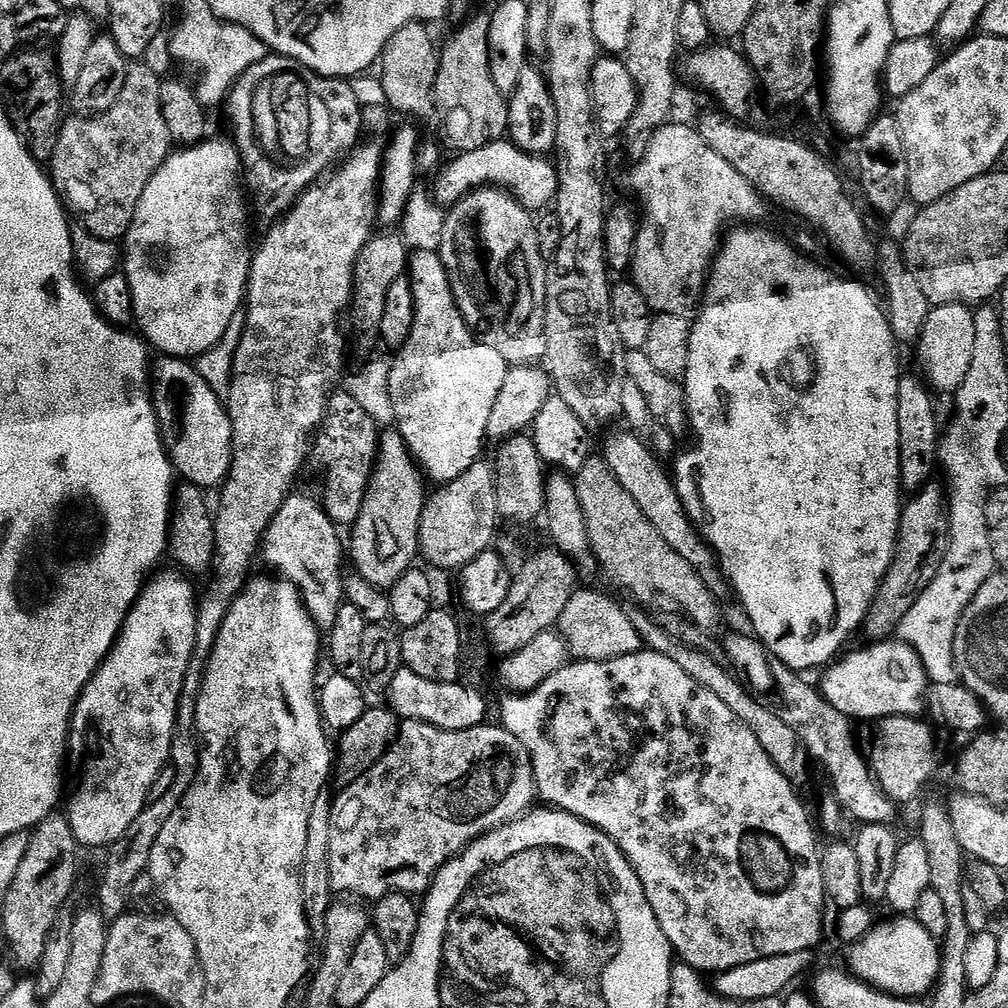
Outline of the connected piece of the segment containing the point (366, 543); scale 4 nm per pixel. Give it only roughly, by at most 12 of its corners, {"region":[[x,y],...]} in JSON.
{"region":[[381,431],[350,540],[355,571],[390,590],[418,560],[426,477]]}

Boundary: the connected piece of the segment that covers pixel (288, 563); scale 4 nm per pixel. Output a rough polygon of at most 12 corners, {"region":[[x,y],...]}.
{"region":[[293,494],[262,560],[334,628],[346,544],[317,497]]}

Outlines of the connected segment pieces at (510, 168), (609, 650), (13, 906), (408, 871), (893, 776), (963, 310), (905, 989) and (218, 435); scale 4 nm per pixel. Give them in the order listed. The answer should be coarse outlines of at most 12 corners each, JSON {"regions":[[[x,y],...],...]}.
{"regions":[[[508,138],[460,152],[436,184],[453,206],[495,186],[532,214],[560,191],[557,165]],[[575,590],[556,628],[578,662],[643,649],[608,595]],[[64,814],[36,825],[3,900],[15,967],[36,970],[76,884]],[[405,720],[332,802],[333,893],[427,893],[537,803],[503,726]],[[923,719],[875,721],[866,759],[887,796],[916,796],[936,768]],[[937,305],[916,350],[933,391],[954,394],[974,354],[975,313]],[[915,918],[877,923],[846,968],[901,998],[940,978],[941,945]],[[187,359],[154,364],[160,435],[177,473],[232,471],[225,401]]]}

